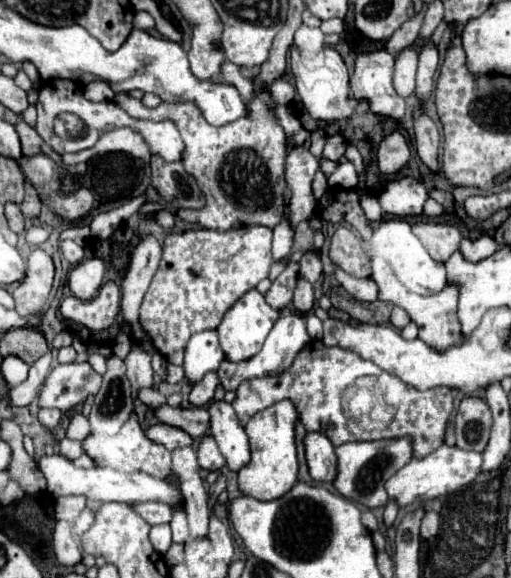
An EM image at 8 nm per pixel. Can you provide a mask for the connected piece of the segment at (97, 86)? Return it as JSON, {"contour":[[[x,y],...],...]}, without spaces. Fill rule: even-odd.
{"contour":[[[92,81],[90,85],[84,87],[84,95],[88,101],[112,101],[114,99],[114,91],[110,89],[110,85],[106,85],[106,81]]]}

